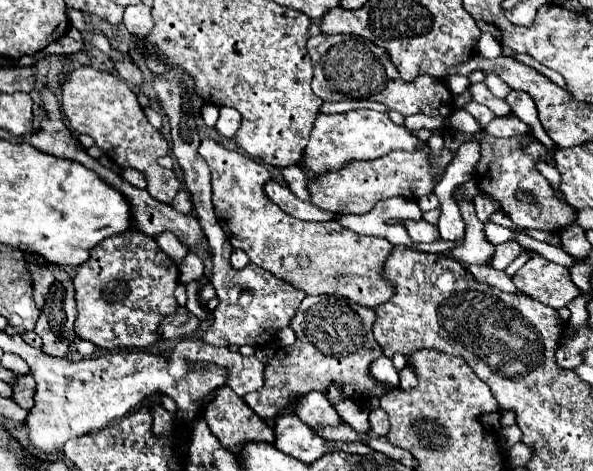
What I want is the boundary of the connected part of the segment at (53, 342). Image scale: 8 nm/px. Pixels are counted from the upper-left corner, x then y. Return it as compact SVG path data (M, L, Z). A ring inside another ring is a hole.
M27 262L27 268L33 274L35 302L37 302L37 308L41 312L41 316L35 324L35 332L43 338L41 350L45 354L65 358L69 354L71 344L75 342L73 324L75 324L75 318L77 318L77 310L75 310L75 298L73 298L73 280L69 278L67 272L63 272L55 264L49 264L49 268L43 268L43 266L37 266L33 262Z

